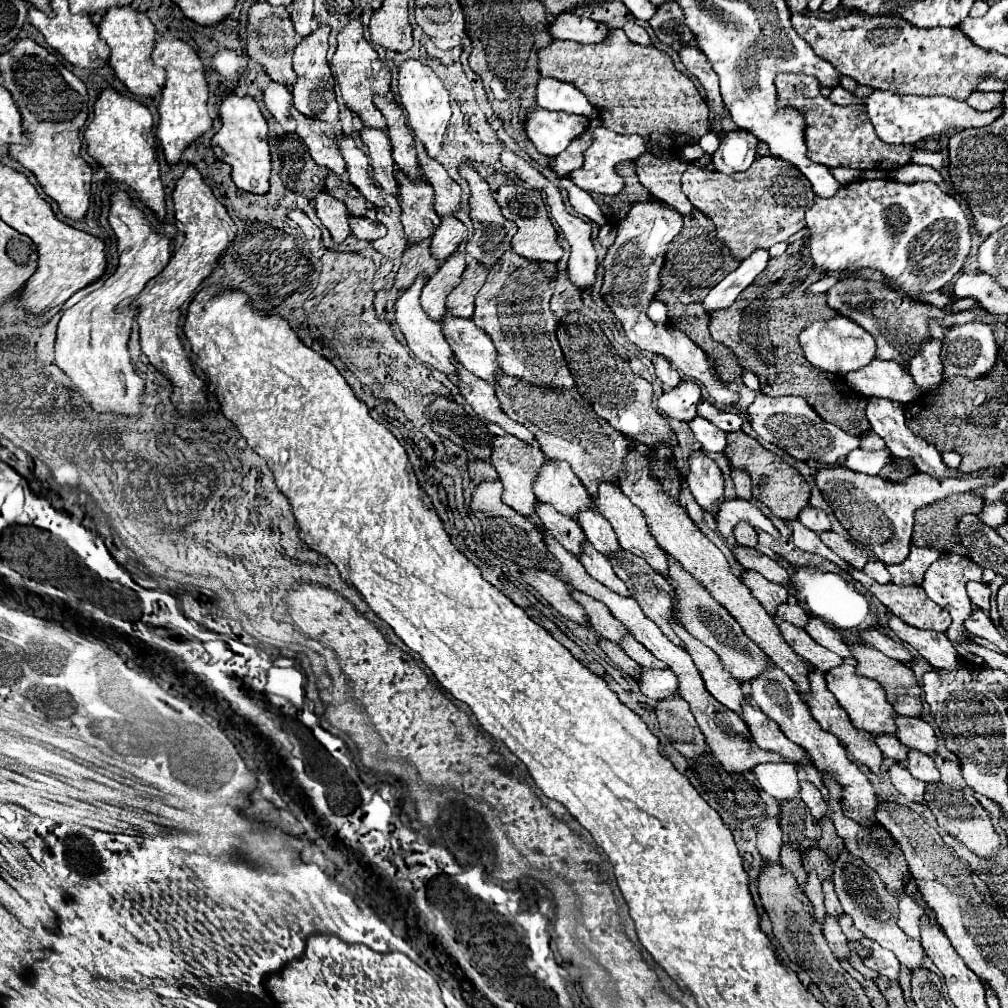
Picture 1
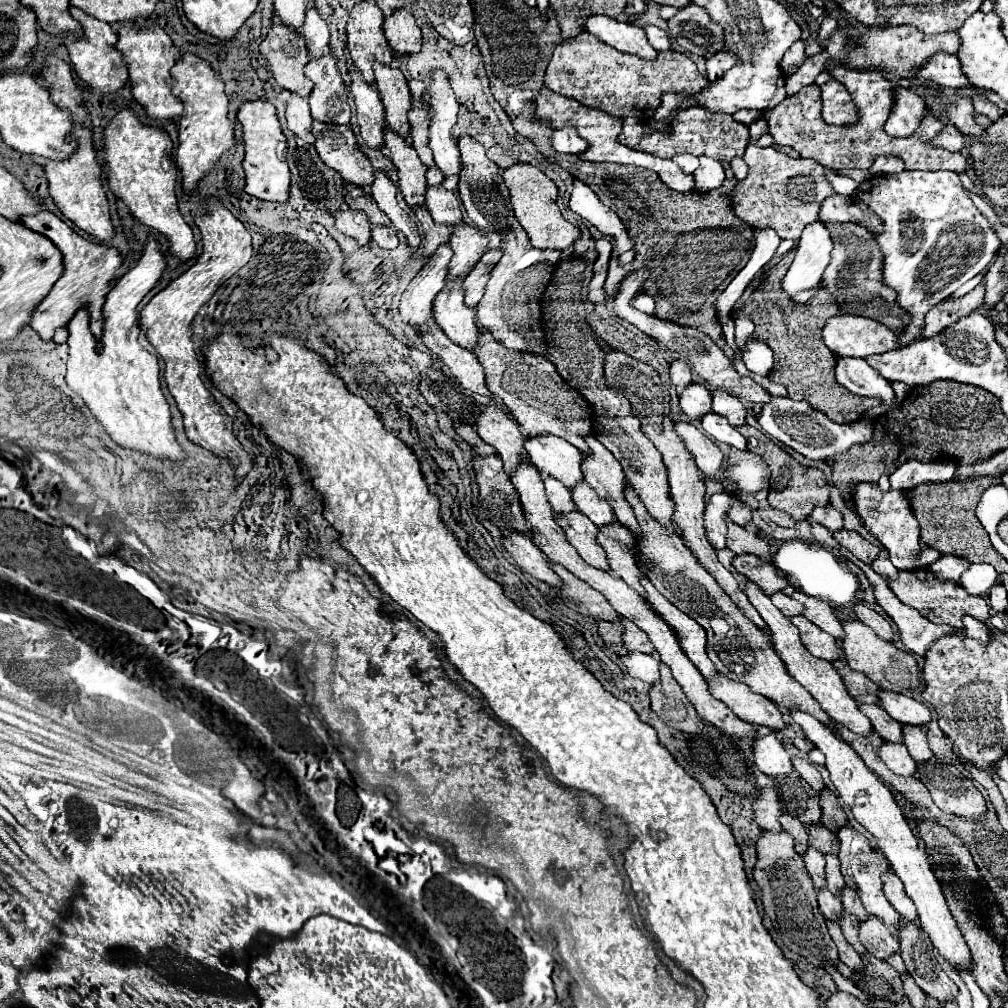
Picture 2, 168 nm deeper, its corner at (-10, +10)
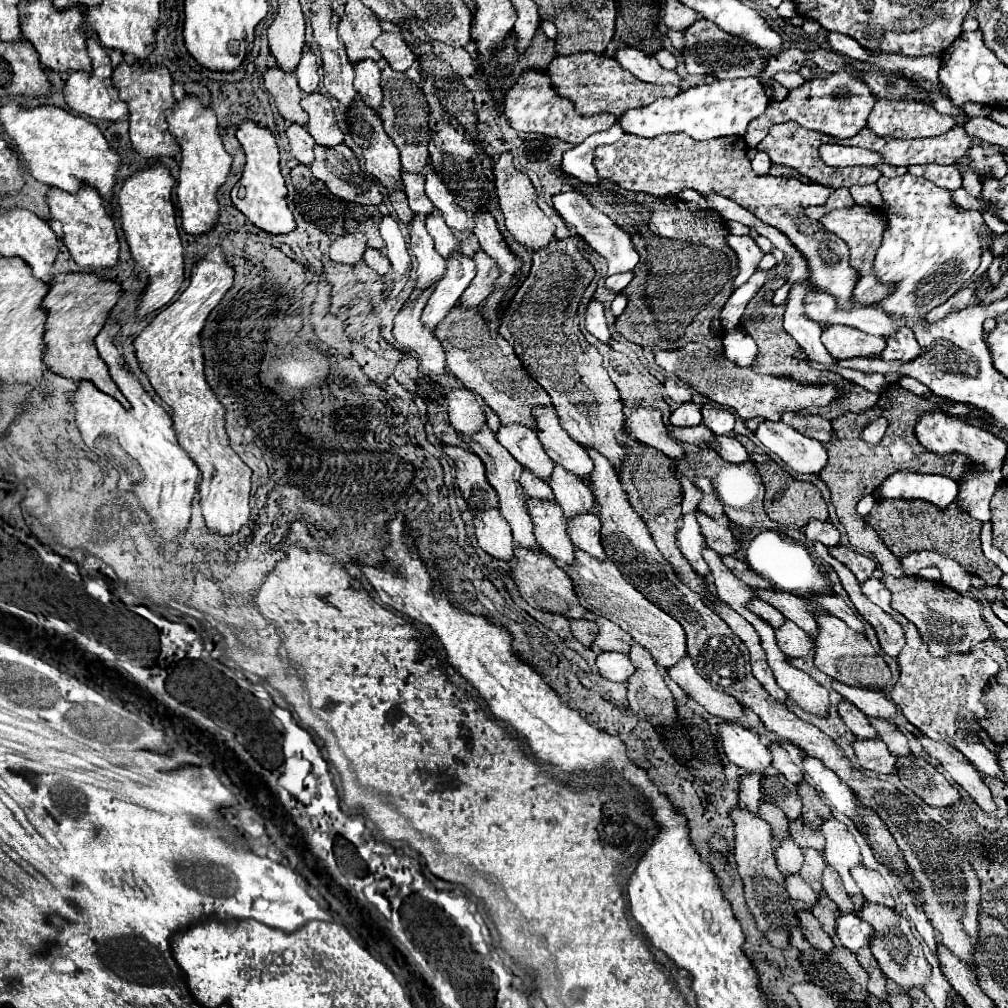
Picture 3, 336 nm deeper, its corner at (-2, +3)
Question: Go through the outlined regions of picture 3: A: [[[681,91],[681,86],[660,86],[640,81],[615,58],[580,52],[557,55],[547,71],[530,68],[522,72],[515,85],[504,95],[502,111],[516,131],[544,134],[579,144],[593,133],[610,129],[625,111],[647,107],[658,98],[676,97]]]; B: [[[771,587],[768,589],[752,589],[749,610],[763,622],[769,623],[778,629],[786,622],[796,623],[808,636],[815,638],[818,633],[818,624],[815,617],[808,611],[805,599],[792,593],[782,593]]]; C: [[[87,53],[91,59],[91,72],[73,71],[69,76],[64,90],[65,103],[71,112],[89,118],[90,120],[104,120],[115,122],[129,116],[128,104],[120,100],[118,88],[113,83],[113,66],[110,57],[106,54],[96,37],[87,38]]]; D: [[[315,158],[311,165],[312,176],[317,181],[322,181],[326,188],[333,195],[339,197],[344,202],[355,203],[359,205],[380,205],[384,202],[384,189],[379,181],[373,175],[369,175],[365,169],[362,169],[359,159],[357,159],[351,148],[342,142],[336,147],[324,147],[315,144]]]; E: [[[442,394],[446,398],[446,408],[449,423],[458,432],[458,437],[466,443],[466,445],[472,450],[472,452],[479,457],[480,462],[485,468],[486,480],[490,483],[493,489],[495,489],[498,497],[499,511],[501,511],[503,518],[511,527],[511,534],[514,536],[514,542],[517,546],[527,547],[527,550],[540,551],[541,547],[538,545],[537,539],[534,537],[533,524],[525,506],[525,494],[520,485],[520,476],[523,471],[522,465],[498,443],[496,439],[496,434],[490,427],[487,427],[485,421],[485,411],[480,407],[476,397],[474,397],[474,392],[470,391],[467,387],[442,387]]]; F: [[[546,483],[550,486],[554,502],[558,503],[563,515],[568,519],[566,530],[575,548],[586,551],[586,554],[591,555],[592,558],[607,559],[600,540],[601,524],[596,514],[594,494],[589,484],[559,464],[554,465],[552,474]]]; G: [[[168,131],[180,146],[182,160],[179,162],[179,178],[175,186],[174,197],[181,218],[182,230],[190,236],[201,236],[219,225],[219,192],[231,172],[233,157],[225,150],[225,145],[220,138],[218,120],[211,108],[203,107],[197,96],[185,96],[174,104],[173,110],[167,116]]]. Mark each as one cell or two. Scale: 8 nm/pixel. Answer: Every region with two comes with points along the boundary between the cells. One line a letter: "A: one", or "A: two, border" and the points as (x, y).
A: two, border (547, 71), (551, 85), (562, 96), (566, 96), (580, 114), (605, 111), (616, 117)
B: two, border (753, 596), (762, 598), (771, 604), (785, 619)
C: one
D: one
E: two, border (485, 425), (473, 435), (466, 435), (461, 431), (458, 432)
F: two, border (595, 511), (581, 512), (568, 519)
G: one

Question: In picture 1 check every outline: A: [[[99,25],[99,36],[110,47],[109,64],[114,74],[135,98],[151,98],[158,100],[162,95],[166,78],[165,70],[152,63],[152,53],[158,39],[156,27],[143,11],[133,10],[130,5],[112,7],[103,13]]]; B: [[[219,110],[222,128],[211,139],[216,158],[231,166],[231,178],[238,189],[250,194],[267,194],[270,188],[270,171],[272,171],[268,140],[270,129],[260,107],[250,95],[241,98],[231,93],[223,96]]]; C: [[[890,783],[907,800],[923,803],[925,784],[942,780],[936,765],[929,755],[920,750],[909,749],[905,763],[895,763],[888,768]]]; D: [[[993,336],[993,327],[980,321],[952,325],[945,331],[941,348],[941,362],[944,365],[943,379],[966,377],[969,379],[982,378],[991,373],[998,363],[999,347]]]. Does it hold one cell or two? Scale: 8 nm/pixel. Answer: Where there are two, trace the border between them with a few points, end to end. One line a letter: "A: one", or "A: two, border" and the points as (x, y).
A: one
B: one
C: two, border (904, 764), (917, 779), (925, 783)
D: one

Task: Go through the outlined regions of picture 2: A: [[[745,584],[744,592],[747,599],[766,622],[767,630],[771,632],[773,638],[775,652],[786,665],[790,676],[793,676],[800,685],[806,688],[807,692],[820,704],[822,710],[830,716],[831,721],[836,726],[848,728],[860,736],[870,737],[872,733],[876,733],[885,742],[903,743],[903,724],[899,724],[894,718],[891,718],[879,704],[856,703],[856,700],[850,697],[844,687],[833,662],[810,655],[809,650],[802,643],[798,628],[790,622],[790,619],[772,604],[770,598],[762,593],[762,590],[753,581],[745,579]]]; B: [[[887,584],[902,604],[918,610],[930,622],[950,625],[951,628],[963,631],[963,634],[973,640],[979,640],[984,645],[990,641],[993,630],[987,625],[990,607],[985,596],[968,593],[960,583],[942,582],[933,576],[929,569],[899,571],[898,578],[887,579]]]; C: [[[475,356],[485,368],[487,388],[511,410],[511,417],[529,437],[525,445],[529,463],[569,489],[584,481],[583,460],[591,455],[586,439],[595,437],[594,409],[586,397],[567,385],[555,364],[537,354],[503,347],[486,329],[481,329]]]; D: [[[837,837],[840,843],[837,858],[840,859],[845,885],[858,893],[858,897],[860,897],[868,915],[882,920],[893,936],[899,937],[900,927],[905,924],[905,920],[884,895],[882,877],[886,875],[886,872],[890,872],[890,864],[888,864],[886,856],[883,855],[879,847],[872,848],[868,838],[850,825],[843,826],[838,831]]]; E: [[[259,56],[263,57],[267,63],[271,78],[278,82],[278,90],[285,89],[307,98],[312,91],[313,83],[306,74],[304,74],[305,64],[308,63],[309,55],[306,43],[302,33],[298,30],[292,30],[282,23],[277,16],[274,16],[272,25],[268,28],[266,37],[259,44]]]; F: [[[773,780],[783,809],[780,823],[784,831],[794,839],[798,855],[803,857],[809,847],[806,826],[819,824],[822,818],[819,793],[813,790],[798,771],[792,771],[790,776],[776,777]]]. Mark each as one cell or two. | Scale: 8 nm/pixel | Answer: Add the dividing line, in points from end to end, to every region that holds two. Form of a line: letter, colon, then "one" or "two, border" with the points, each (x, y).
A: two, border (858, 703), (857, 707), (869, 720), (874, 732)
B: two, border (986, 623), (972, 615), (966, 614), (962, 618), (961, 630)
C: two, border (529, 437), (541, 434), (561, 437), (585, 454)
D: one
E: one
F: two, border (783, 811), (795, 817), (805, 826)

